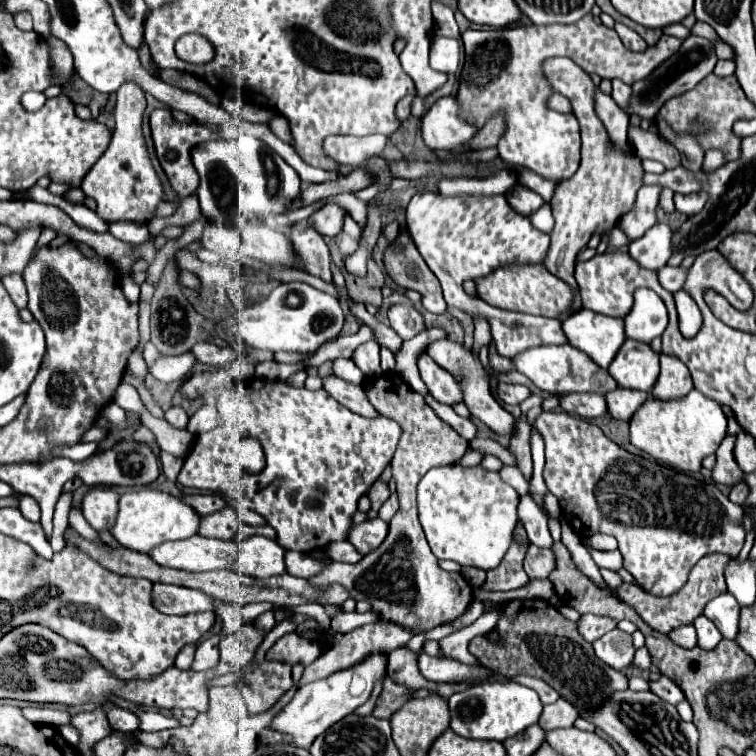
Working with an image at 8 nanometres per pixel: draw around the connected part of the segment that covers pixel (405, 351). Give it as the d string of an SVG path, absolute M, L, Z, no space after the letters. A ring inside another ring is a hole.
M433 327L433 329L427 331L427 335L423 335L423 333L415 335L413 339L405 341L403 347L401 347L401 353L395 355L395 359L397 359L397 373L403 377L403 381L405 381L409 387L413 387L413 389L415 389L417 393L421 393L421 395L429 395L429 389L427 389L427 385L423 383L423 379L421 379L421 375L419 375L417 355L419 355L421 351L425 351L427 339L437 339L437 337L447 337L445 329Z

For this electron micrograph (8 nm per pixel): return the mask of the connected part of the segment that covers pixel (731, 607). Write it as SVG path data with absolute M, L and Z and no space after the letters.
M727 593L727 595L717 595L715 599L711 599L703 615L709 617L717 625L717 629L721 631L725 639L735 641L739 635L739 613L741 613L741 605L737 603L733 595Z

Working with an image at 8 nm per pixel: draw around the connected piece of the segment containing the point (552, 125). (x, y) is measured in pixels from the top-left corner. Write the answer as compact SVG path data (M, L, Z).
M585 15L579 23L539 27L533 23L519 23L507 29L489 29L489 31L465 31L465 67L461 75L461 85L457 99L465 109L465 115L475 111L479 127L503 109L507 113L507 131L499 139L499 157L515 167L529 167L535 173L563 181L575 175L581 161L581 139L579 123L575 115L563 115L545 105L551 95L551 87L541 75L541 63L547 57L569 57L581 65L587 73L597 73L603 79L621 79L627 85L647 77L657 65L661 65L669 55L673 55L681 39L663 35L657 45L649 47L643 53L633 53L625 49L619 35L613 29L607 29L601 23L593 21L593 15Z

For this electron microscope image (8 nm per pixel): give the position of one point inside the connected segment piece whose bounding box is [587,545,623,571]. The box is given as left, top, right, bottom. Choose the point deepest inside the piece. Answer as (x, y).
(612, 560)

